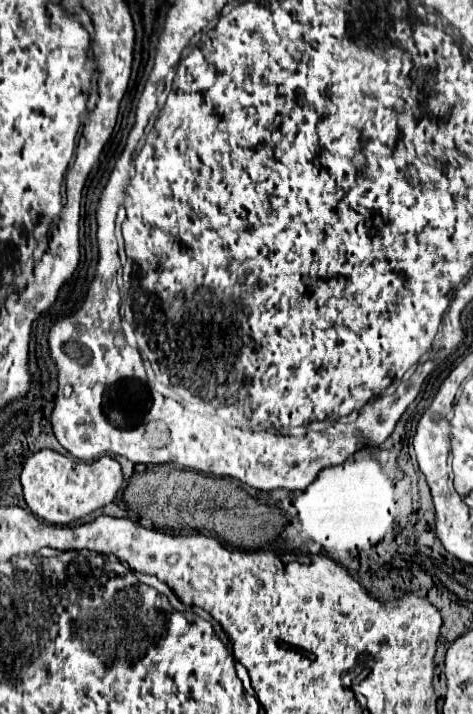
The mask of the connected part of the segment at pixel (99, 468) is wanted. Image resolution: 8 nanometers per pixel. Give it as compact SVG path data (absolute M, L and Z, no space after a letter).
M39 450L25 462L21 484L25 502L33 514L53 524L71 524L89 516L97 508L111 504L117 492L123 490L125 480L121 464L111 456L103 456L93 462L79 462L53 450Z

